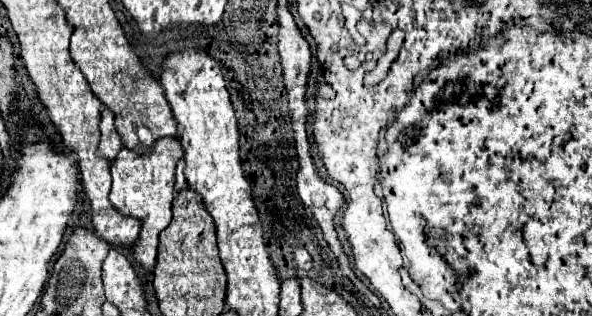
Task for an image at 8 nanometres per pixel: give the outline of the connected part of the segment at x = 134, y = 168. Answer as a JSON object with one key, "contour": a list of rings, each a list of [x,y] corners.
{"contour":[[[162,138],[154,144],[152,152],[146,156],[138,156],[132,150],[122,148],[112,170],[112,190],[110,190],[110,202],[114,210],[118,210],[122,216],[138,218],[142,228],[138,234],[136,244],[130,248],[132,256],[138,264],[142,264],[148,272],[156,266],[156,254],[158,254],[158,234],[170,224],[172,220],[172,200],[174,200],[174,168],[176,162],[182,158],[182,146],[176,138]]]}

